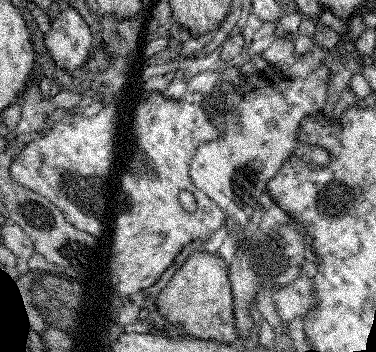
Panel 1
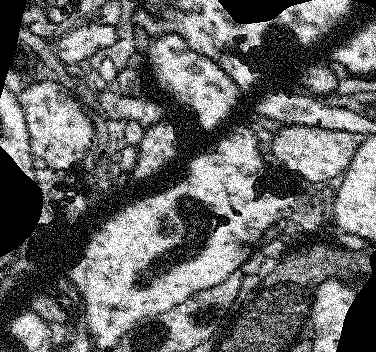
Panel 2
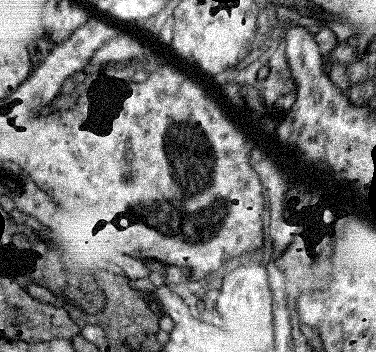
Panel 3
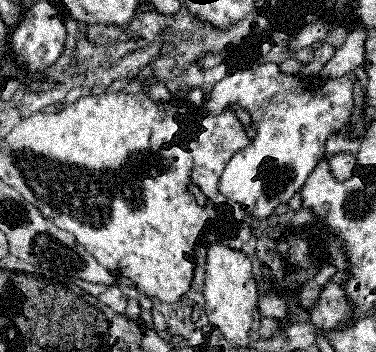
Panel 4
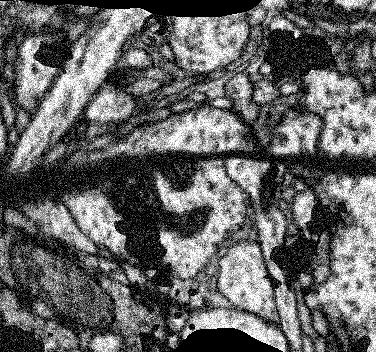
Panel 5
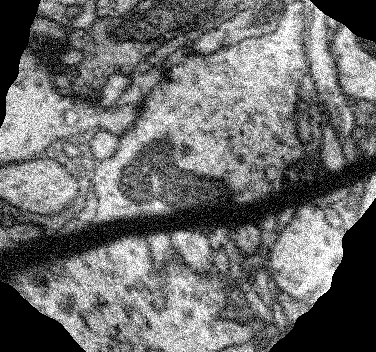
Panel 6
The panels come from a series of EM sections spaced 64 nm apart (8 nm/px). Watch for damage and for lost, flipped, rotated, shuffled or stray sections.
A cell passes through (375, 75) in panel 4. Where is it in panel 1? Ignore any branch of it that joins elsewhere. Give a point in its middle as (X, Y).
(360, 86)

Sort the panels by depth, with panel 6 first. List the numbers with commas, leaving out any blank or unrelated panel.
6, 3, 5, 2, 1, 4

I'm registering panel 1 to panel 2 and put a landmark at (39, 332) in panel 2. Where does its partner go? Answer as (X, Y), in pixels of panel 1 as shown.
(7, 102)

